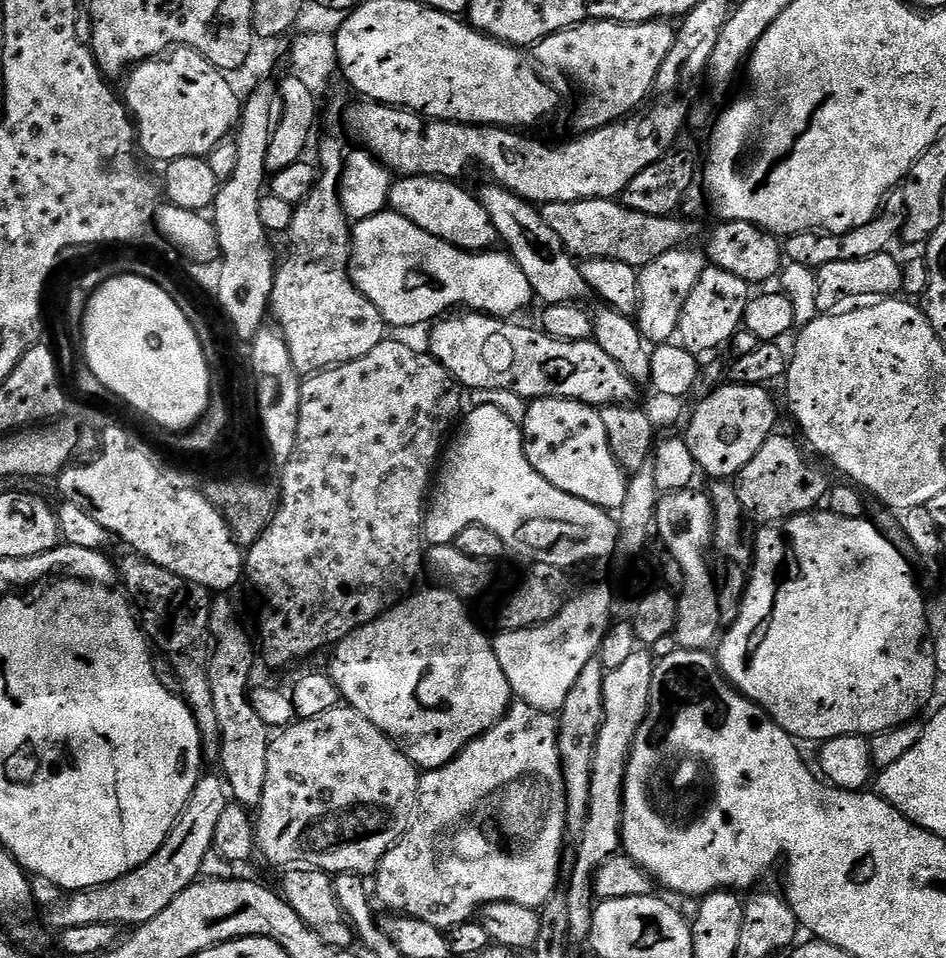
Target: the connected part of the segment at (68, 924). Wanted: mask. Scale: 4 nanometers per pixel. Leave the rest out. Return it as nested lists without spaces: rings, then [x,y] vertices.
[[[201,775],[190,802],[182,810],[166,842],[162,842],[158,851],[149,860],[142,862],[142,866],[114,882],[73,892],[61,899],[47,913],[49,922],[56,930],[99,924],[145,924],[150,922],[150,918],[158,918],[158,914],[162,914],[162,910],[166,910],[166,906],[170,906],[170,902],[174,902],[174,898],[178,898],[182,890],[197,883],[202,876],[200,871],[204,868],[204,859],[207,858],[208,851],[213,851],[216,843],[218,818],[222,818],[230,803],[230,793],[225,781],[219,775],[216,776]]]

